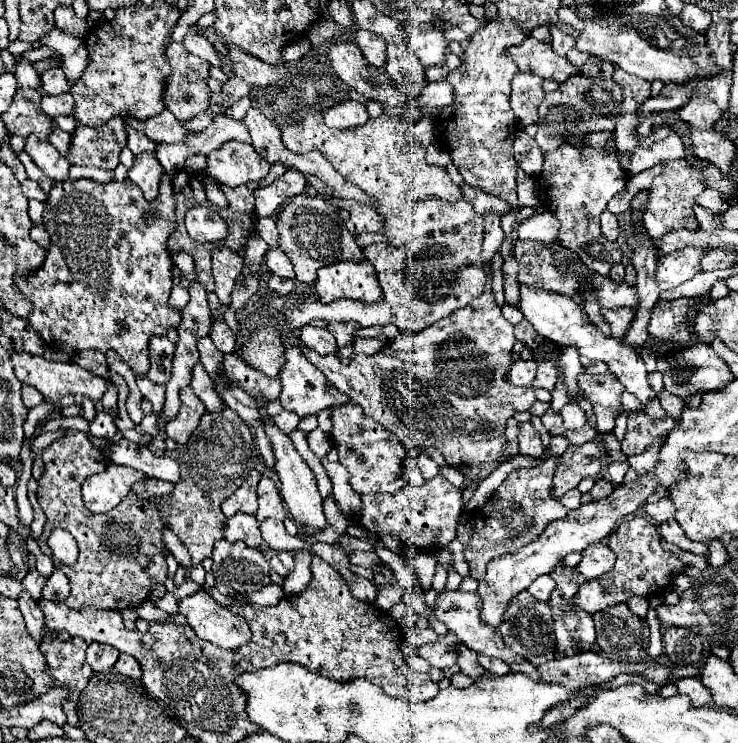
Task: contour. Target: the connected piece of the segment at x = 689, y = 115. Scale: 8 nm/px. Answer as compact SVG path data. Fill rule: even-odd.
M696 97L678 111L680 119L698 127L698 129L716 129L716 123L722 119L722 111L714 101L706 97Z

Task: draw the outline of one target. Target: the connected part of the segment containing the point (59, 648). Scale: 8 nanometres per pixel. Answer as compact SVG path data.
M44 637L40 643L40 651L46 659L50 675L58 681L60 687L66 687L70 691L70 697L62 705L70 725L78 725L78 695L92 677L92 667L84 659L86 647L86 641L78 637L72 637L70 641Z

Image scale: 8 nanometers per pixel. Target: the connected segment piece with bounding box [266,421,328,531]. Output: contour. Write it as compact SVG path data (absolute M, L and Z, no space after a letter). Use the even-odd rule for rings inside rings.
M266 421L266 433L268 433L270 441L272 441L272 449L274 449L274 455L276 455L276 473L280 477L280 495L282 495L292 519L296 523L300 523L300 525L312 525L314 529L324 531L328 527L328 519L324 515L324 507L322 507L324 499L318 493L316 477L314 477L312 469L298 455L298 451L294 449L290 437L286 437L282 431L278 431L272 421Z

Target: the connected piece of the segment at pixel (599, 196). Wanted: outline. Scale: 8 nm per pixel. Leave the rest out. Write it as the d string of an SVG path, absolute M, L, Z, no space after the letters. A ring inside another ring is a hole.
M560 145L556 151L544 155L544 167L538 177L540 197L544 209L556 215L562 223L560 243L578 253L580 261L600 275L608 275L610 267L622 259L622 251L616 243L610 243L600 231L600 213L606 209L608 201L624 191L626 175L620 169L618 153L606 153L604 147L594 147L588 151L580 151L572 145Z

